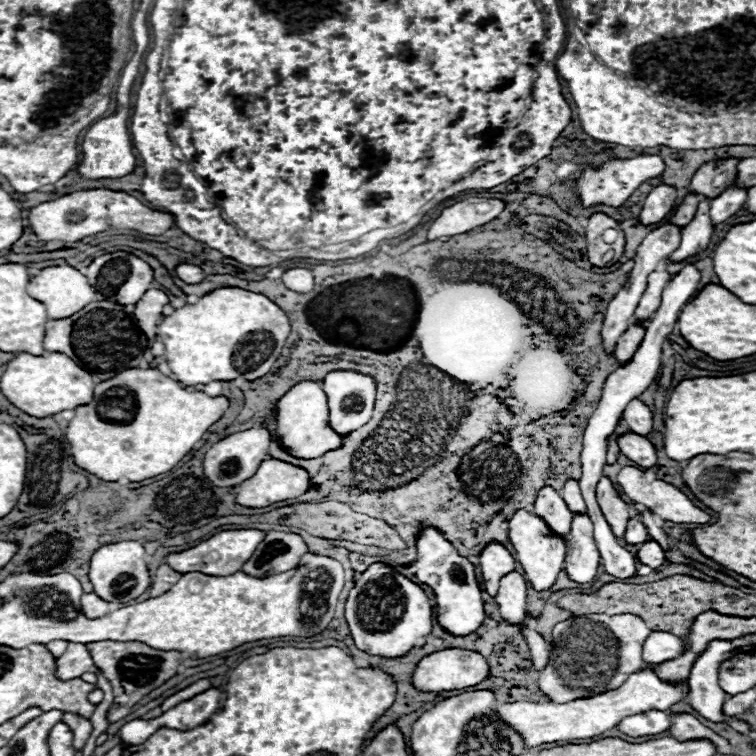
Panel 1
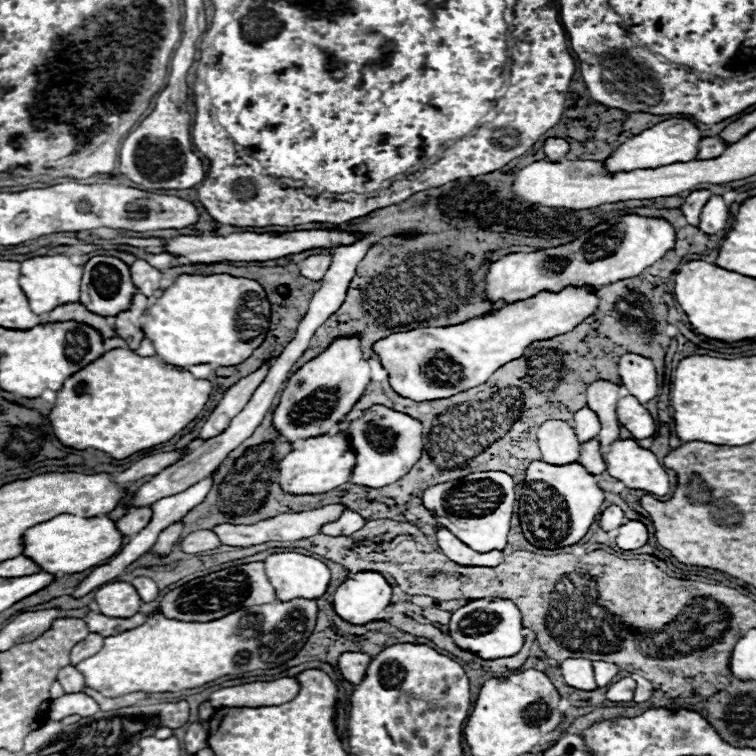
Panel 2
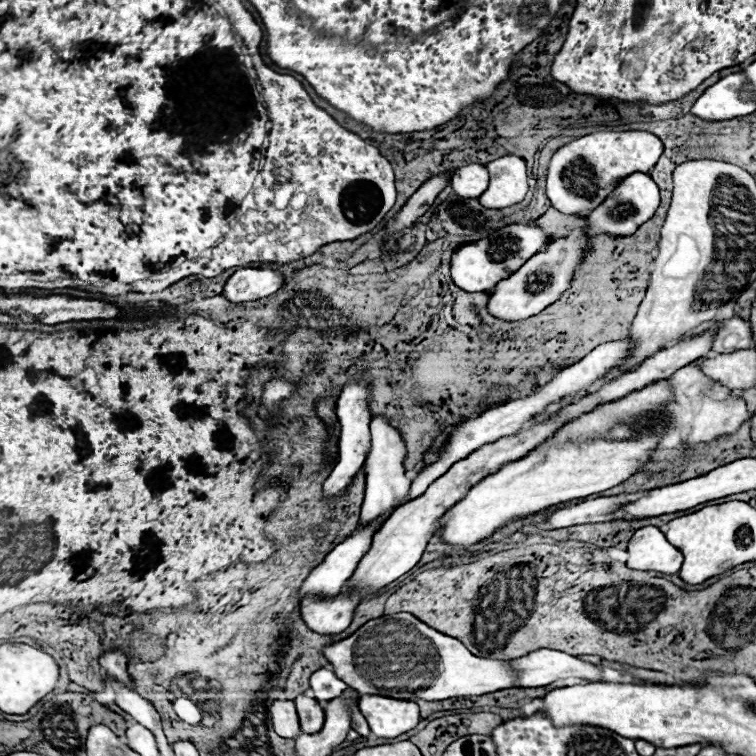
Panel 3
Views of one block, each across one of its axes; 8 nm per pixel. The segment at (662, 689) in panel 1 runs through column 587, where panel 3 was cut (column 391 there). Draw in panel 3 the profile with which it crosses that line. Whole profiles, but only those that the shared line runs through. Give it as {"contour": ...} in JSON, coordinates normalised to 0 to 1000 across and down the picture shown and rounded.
{"contour":[[[481,918],[476,921],[474,937],[500,976],[524,976],[556,955],[553,931],[542,926]]]}

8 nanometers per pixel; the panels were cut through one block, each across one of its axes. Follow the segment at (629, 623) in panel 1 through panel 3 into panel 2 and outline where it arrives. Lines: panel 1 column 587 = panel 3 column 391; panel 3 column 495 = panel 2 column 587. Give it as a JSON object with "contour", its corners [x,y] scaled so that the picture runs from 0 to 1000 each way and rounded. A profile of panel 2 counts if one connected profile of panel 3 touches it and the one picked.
{"contour":[[[749,870],[743,878],[741,878],[741,886],[743,886],[743,897],[751,907],[762,910],[762,913],[772,913],[772,915],[780,915],[780,913],[788,913],[788,899],[786,899],[786,884],[783,884],[783,876],[775,873],[775,870]]]}

